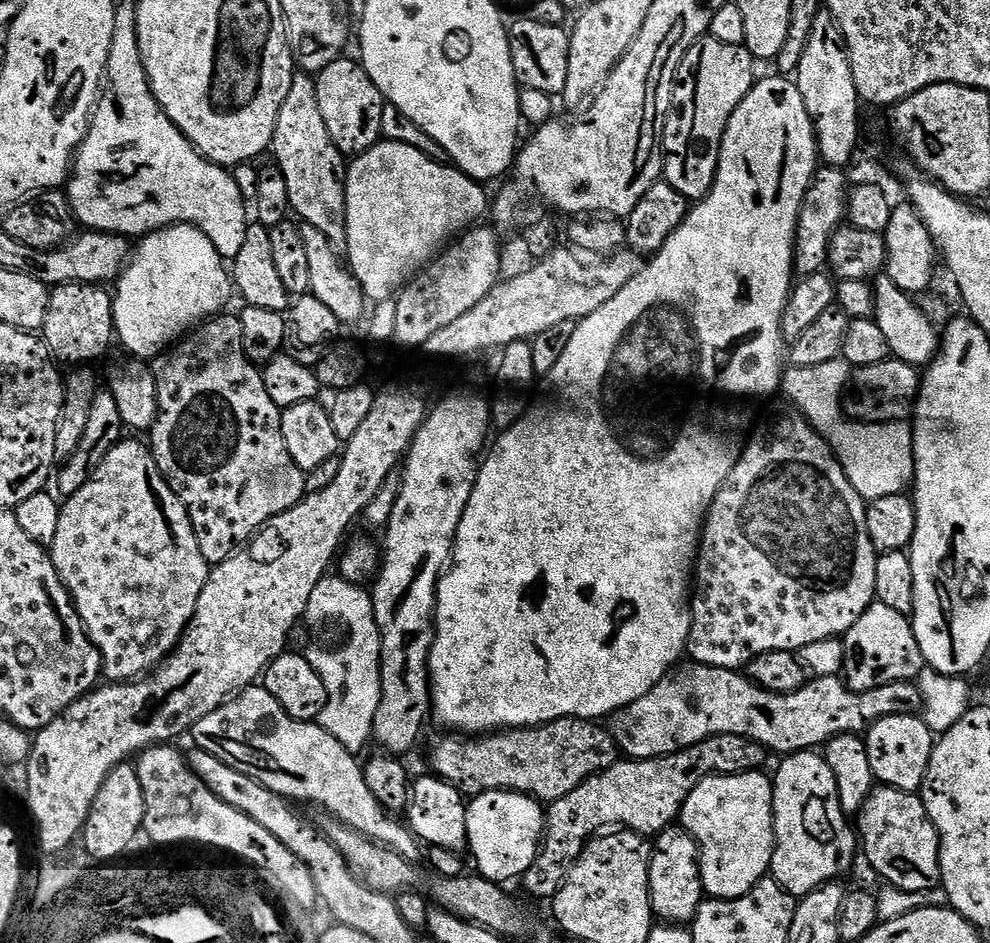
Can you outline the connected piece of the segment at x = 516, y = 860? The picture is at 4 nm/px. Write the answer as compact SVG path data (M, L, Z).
M487 792L481 796L471 797L467 801L466 810L466 845L467 851L472 851L476 859L475 871L490 882L501 886L507 885L507 880L519 881L530 870L530 866L540 853L540 845L546 831L546 808L541 801L521 792Z

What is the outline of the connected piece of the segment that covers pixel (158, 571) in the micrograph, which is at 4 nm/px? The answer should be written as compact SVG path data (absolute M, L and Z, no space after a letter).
M121 439L102 458L102 466L94 470L90 482L78 490L78 494L67 497L63 501L58 518L58 534L54 534L54 542L50 545L50 555L54 566L58 570L60 580L66 586L69 596L72 597L72 605L76 613L80 615L80 621L84 623L88 631L90 642L100 651L100 657L104 660L103 679L108 682L131 682L141 679L153 670L160 667L168 659L172 649L180 642L180 637L188 629L188 623L192 621L194 610L198 606L198 598L202 594L202 586L206 586L210 566L206 558L202 558L202 550L198 550L198 538L192 529L192 523L188 517L186 506L170 490L170 486L164 480L164 475L158 470L156 459L152 456L152 449L147 443L139 444L136 440Z

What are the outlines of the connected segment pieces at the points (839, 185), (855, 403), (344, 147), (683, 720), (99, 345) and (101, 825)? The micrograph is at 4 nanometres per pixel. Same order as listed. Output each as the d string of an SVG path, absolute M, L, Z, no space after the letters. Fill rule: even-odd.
M817 167L812 186L804 196L800 217L796 227L796 263L794 272L797 277L823 273L828 263L830 238L845 223L848 214L849 173L842 168Z
M895 358L883 360L874 366L855 369L851 373L850 383L844 393L842 401L844 411L851 419L866 424L907 421L916 407L921 379L917 365L907 364Z
M341 58L330 62L315 77L316 89L318 90L318 110L322 110L322 119L326 121L326 130L330 130L330 138L334 146L344 153L345 157L355 158L362 153L368 152L375 144L381 143L382 140L382 110L386 103L383 94L374 86L370 74L366 74L363 64L355 59Z
M681 662L668 673L638 702L628 704L615 713L610 720L610 731L617 749L633 760L649 760L669 756L682 748L689 748L711 736L734 734L760 744L769 753L791 754L819 749L828 741L847 732L867 733L870 725L894 714L921 715L923 696L911 680L890 682L874 690L855 692L840 676L818 676L809 679L804 687L790 694L774 694L762 690L747 675L731 668L711 668L695 662Z
M58 284L51 289L42 339L53 360L61 365L88 366L91 360L107 354L116 331L112 298L113 293L99 284Z
M132 762L120 764L102 782L102 790L92 803L88 820L84 824L82 839L91 851L97 855L107 855L115 861L132 844L136 835L140 836L143 829L144 802L142 785L138 782L136 765Z

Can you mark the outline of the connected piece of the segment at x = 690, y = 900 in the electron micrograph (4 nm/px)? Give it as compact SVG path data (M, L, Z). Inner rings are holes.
M679 823L657 832L650 858L650 906L657 921L677 926L691 925L696 911L706 899L700 873L700 848L696 839Z

